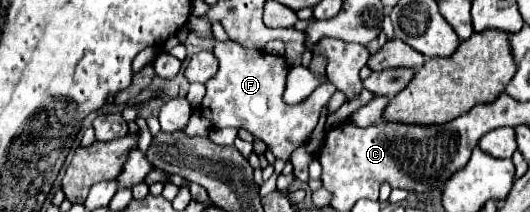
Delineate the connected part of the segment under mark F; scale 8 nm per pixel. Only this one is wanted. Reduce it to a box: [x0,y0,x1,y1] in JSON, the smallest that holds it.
[187,16,335,162]

